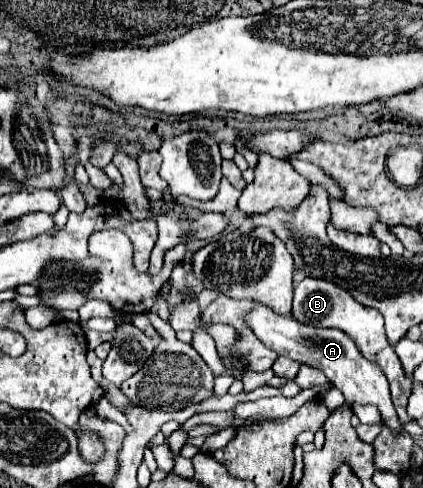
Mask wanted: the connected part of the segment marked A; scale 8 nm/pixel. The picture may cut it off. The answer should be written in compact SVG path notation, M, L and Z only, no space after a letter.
M266 305L256 307L246 317L246 321L252 327L252 331L256 333L256 337L268 349L276 351L278 355L284 355L284 357L290 357L294 361L300 361L304 365L320 369L330 379L330 383L336 385L344 393L348 407L352 403L372 403L372 405L376 405L380 409L380 415L382 415L384 423L390 429L402 429L402 425L398 423L394 405L390 401L388 379L382 375L382 369L376 363L370 363L358 351L358 347L354 347L354 339L350 339L344 331L302 325L294 317L286 317L286 315L278 315L274 311L270 311L270 307L266 307Z

